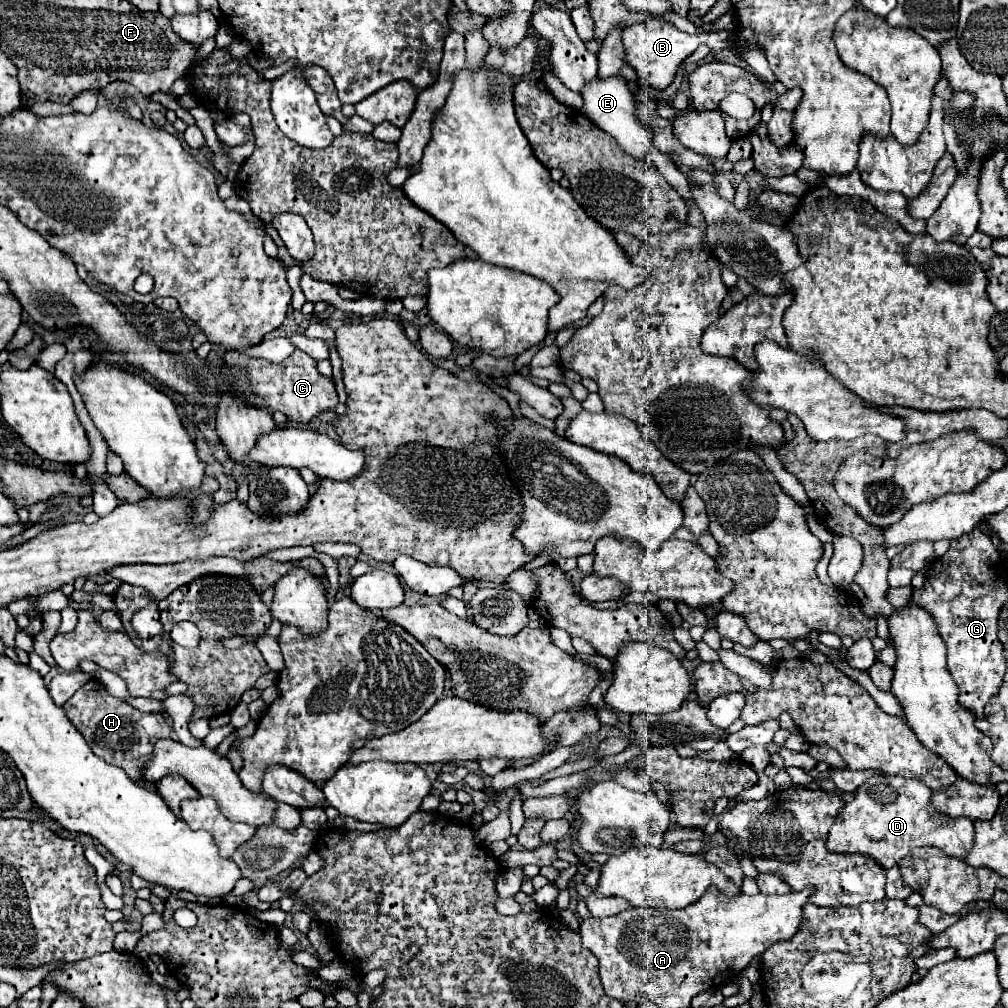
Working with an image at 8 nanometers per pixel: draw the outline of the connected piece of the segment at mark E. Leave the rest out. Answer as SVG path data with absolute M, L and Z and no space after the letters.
M596 77L596 81L592 81L582 89L582 97L584 97L582 111L590 117L592 123L596 123L600 129L610 133L624 153L628 153L638 161L648 161L648 149L654 143L654 133L638 119L636 103L622 77L610 77L610 79Z

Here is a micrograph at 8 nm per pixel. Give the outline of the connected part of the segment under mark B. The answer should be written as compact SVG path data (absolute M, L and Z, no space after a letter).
M648 19L644 23L636 23L630 27L622 29L622 45L624 45L624 61L636 69L638 73L638 81L644 87L652 87L652 89L666 89L674 75L678 65L692 55L698 45L708 45L712 51L720 51L720 49L734 49L738 45L738 33L736 31L714 31L714 33L700 33L700 35L688 35L678 31L672 23L662 21L662 19Z

